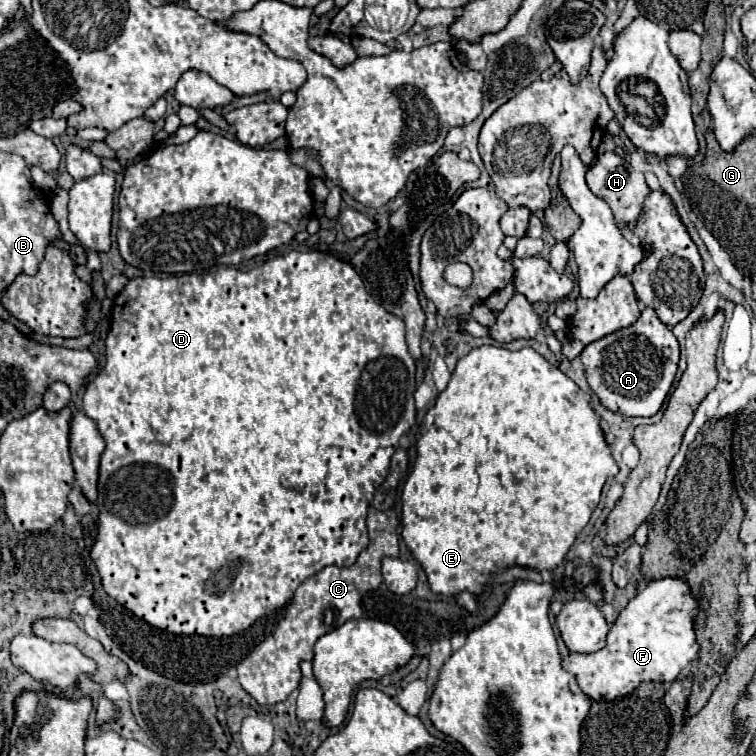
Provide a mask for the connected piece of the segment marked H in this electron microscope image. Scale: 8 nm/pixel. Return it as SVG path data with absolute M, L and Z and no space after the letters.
M604 152L604 154L598 154L598 156L596 156L596 162L594 162L592 166L588 166L586 184L588 184L588 188L590 188L598 198L602 198L602 200L610 206L610 210L612 210L614 220L616 220L618 226L636 222L638 214L642 212L644 198L646 198L646 194L650 192L646 180L644 180L644 174L642 174L642 172L636 172L624 158L620 158L620 156L614 154L614 152Z

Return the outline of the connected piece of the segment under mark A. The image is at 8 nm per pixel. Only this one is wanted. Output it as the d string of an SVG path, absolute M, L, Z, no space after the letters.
M644 308L638 322L634 322L632 326L622 328L614 334L608 334L606 338L600 338L598 342L592 342L580 354L580 360L588 376L588 384L592 392L600 398L600 404L622 416L654 416L660 410L676 378L678 358L680 358L680 348L678 348L676 336L666 324L658 320L652 308Z

